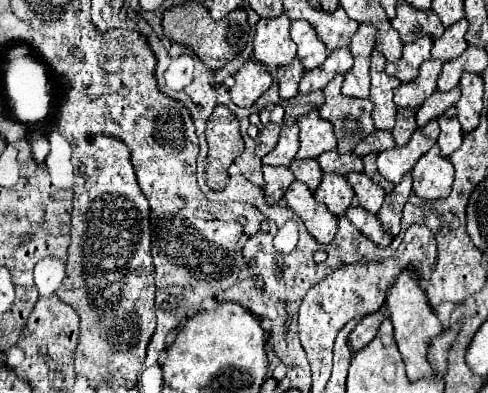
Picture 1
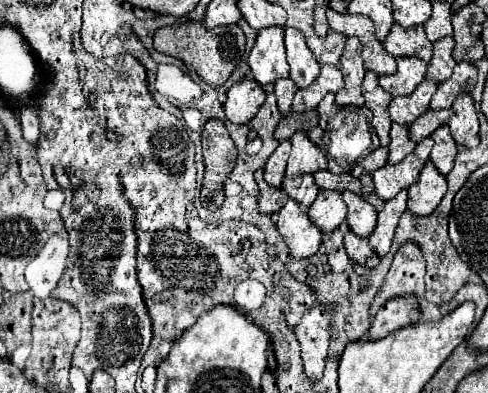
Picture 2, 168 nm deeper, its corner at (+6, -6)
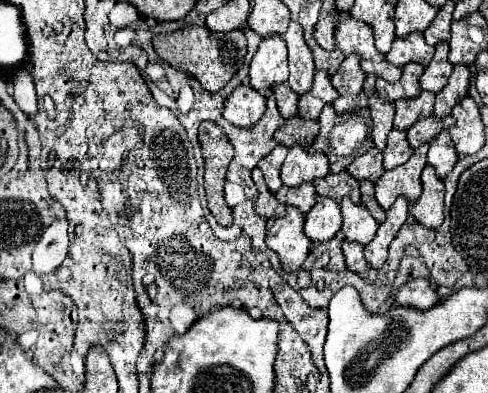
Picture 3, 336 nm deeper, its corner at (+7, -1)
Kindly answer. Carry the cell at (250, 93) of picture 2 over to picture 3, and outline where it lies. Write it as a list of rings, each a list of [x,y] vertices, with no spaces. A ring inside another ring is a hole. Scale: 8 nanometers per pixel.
[[[239,84],[225,100],[223,116],[241,128],[253,126],[265,112],[265,98],[249,84]]]

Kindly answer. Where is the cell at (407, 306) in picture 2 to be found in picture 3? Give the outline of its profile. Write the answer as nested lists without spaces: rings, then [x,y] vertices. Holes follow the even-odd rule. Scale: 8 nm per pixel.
[[[425,278],[411,280],[399,288],[399,292],[393,296],[393,308],[415,308],[415,310],[429,310],[439,302],[439,296],[433,288],[433,284]]]

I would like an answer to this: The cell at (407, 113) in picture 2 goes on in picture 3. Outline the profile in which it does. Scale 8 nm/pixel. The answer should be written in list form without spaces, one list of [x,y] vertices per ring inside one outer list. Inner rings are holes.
[[[425,90],[415,98],[397,100],[395,102],[395,128],[407,130],[419,118],[431,116],[433,114],[433,102],[435,102],[435,94],[425,92]]]

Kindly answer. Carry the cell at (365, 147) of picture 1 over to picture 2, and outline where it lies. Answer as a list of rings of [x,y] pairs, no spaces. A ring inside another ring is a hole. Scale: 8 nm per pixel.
[[[378,147],[378,149],[372,151],[370,155],[366,155],[366,157],[362,159],[362,163],[358,163],[358,165],[352,169],[352,177],[358,179],[362,173],[380,169],[382,165],[386,165],[386,157],[388,157],[388,149],[386,149],[386,147]]]

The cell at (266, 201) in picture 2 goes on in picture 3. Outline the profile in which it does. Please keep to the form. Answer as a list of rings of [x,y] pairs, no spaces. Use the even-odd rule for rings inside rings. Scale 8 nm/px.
[[[259,168],[253,170],[253,182],[257,184],[257,190],[259,190],[259,194],[255,198],[255,212],[263,218],[281,218],[285,214],[285,204],[281,204],[275,198],[275,194],[269,192]]]

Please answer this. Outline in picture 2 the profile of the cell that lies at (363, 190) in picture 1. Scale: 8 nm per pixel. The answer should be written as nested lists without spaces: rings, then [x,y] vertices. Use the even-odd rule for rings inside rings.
[[[350,191],[342,193],[342,199],[344,199],[346,207],[348,207],[346,221],[348,221],[350,229],[358,237],[370,237],[374,227],[376,227],[376,211],[374,211],[374,207],[368,201],[364,201],[360,195],[354,195]]]

